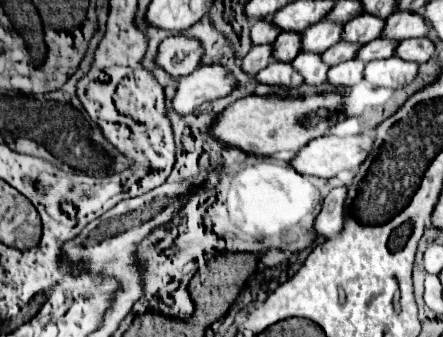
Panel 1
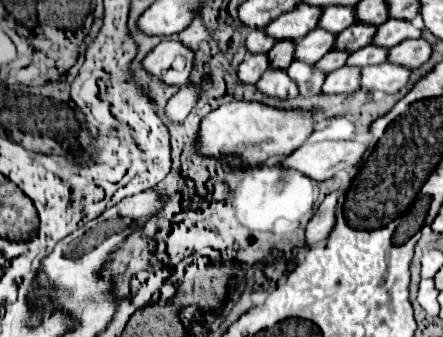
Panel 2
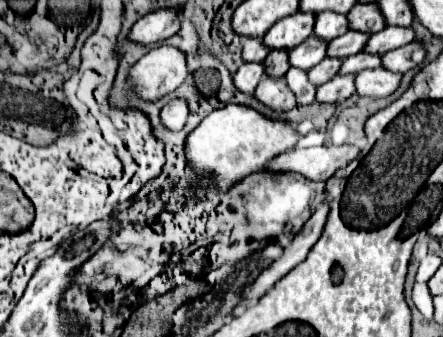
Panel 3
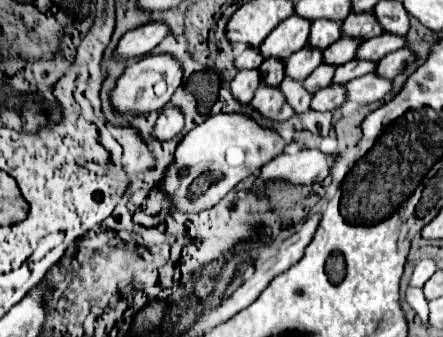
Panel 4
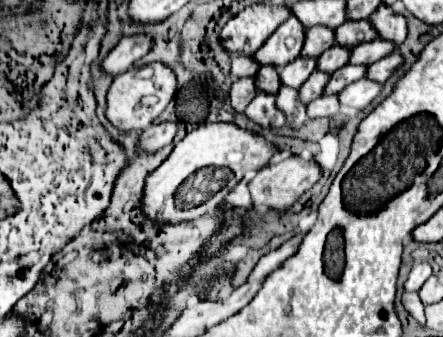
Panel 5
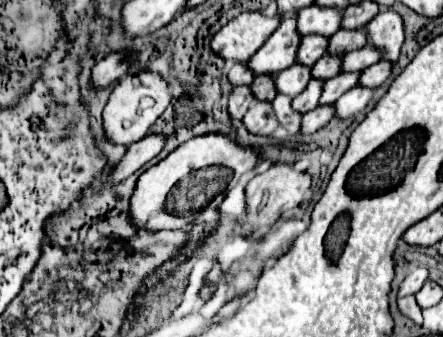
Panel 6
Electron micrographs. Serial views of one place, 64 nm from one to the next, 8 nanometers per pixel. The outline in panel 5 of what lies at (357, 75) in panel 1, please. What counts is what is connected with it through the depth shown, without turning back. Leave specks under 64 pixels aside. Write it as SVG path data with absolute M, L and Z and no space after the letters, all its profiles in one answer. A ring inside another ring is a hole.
M322 94L308 104L308 118L332 118L338 114L338 94Z

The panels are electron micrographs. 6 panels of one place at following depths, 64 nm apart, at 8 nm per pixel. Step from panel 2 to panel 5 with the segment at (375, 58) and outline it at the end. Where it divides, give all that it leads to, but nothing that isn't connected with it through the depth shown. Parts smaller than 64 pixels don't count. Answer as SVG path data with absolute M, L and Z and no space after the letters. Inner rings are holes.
M346 64L344 68L340 68L340 70L336 70L336 72L332 74L332 78L330 78L330 82L326 84L326 90L324 90L324 92L336 92L336 94L340 94L340 92L346 88L346 84L364 78L366 72L368 72L368 66L362 66L362 64L360 64L360 66Z

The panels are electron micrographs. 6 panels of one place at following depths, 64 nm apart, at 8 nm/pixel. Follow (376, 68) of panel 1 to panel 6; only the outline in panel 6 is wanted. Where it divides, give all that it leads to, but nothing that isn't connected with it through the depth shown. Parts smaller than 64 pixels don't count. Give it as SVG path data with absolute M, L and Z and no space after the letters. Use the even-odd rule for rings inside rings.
M356 84L336 102L336 116L348 118L348 116L362 112L368 106L368 102L372 100L372 94L374 94L374 88L364 88L364 86Z

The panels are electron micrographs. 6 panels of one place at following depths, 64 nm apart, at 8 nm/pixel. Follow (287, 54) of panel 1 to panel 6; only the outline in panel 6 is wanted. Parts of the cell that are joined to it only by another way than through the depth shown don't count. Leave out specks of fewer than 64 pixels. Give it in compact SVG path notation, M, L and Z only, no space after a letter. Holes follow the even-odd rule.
M258 74L252 82L252 92L258 100L268 100L272 102L276 96L276 84L274 84L274 76L272 74Z

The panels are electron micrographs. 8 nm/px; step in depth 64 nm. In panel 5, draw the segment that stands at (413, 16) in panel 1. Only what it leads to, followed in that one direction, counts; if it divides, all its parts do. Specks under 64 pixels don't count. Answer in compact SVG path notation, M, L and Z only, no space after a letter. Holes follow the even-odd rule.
M376 38L376 40L364 42L364 44L358 44L356 48L352 48L352 60L350 60L350 64L368 64L370 66L370 64L382 60L384 56L392 54L394 50L396 50L394 42Z

